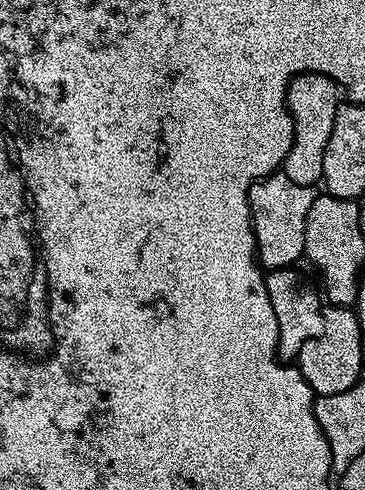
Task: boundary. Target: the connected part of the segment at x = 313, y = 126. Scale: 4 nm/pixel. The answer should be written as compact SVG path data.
M299 74L287 86L287 107L293 116L293 144L285 156L281 173L293 184L315 186L323 180L325 144L333 132L333 116L341 104L341 87L324 74Z

